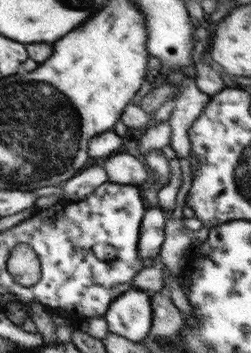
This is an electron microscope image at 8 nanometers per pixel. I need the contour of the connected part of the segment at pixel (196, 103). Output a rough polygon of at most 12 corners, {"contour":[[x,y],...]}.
{"contour":[[191,73],[181,83],[167,120],[168,144],[188,159],[188,129],[206,111],[210,96]]}

